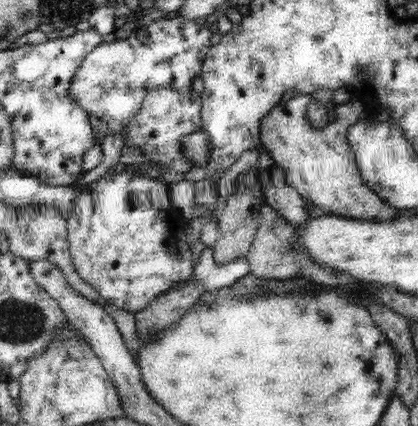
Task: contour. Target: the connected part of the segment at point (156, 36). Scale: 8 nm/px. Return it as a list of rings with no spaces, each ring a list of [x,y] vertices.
[[[174,17],[159,19],[146,27],[134,29],[125,38],[117,38],[112,42],[100,42],[87,54],[75,71],[70,84],[70,97],[74,99],[74,102],[78,102],[89,116],[95,116],[107,123],[110,132],[121,132],[123,126],[127,126],[131,118],[135,118],[149,88],[167,86],[174,87],[175,90],[188,90],[192,86],[193,78],[203,68],[205,54],[213,46],[211,36],[214,32],[214,27],[207,26],[207,17],[186,21],[181,17]]]

